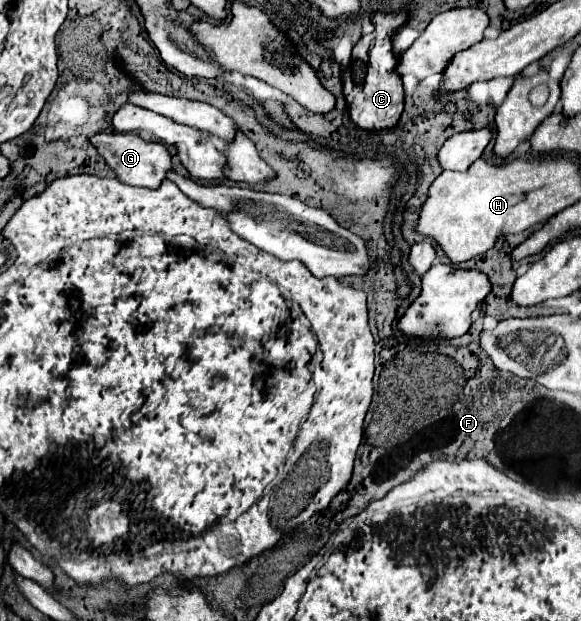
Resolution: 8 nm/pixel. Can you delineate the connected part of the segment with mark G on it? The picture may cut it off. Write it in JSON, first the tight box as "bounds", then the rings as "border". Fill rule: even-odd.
{"bounds":[89,133,171,189],"border":[[[97,133],[89,141],[105,159],[107,167],[115,173],[115,177],[127,185],[155,189],[165,179],[165,173],[171,169],[171,155],[167,153],[165,145],[155,141],[147,143],[137,133]]]}

